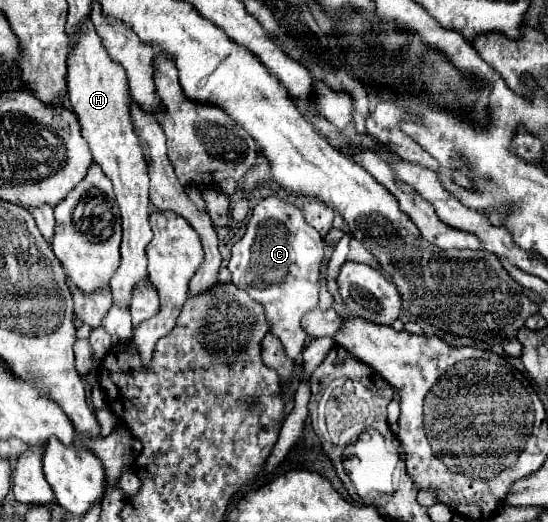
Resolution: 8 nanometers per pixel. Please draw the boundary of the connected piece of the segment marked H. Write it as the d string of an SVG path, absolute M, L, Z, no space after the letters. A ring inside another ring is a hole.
M94 29L84 33L84 41L76 45L76 57L68 57L68 101L82 125L82 137L90 145L94 163L100 165L104 175L114 183L114 195L122 213L122 263L112 277L110 293L114 305L130 309L134 289L140 281L148 279L146 273L146 247L152 239L148 223L148 161L144 157L142 137L132 121L130 89L124 69L116 65L104 49Z

